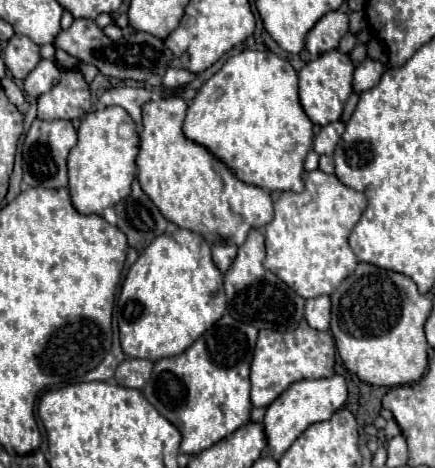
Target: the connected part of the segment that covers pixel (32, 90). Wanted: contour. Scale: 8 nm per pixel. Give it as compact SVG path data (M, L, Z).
M41 59L39 65L25 79L25 93L29 97L39 97L39 95L47 93L53 85L57 85L59 77L61 77L61 71L55 65L55 61Z

